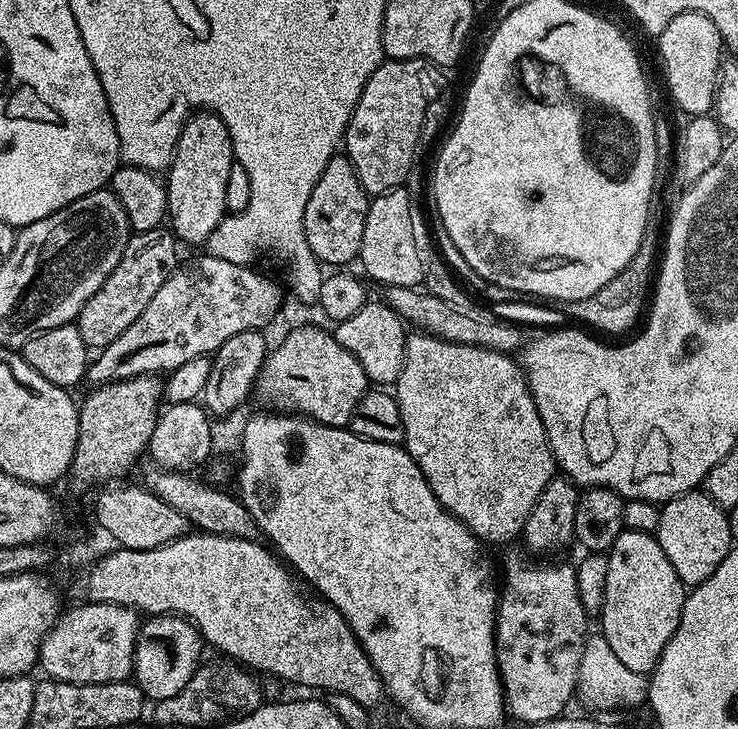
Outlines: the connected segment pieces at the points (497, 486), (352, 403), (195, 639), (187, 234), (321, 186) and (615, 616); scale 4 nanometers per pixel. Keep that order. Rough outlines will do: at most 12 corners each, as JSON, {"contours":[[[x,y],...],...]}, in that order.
{"contours":[[[412,334],[403,447],[480,541],[558,468],[509,353]],[[304,324],[269,351],[265,405],[348,428],[369,391],[358,358]],[[145,619],[132,676],[149,701],[174,698],[202,663],[199,628]],[[193,112],[166,170],[177,241],[207,245],[228,212],[232,139]],[[347,155],[332,156],[306,202],[321,265],[359,257],[370,197]],[[653,533],[606,555],[599,631],[650,674],[678,630],[686,585]]]}

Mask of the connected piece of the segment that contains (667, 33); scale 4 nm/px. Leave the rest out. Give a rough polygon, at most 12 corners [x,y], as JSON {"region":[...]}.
{"region":[[683,12],[658,37],[664,80],[689,117],[716,103],[718,26]]}

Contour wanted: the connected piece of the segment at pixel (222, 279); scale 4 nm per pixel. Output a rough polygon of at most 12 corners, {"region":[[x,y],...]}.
{"region":[[246,264],[177,265],[87,381],[160,374],[267,329],[280,288]]}

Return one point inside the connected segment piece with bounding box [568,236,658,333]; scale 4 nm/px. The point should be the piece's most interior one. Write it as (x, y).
(615, 307)

